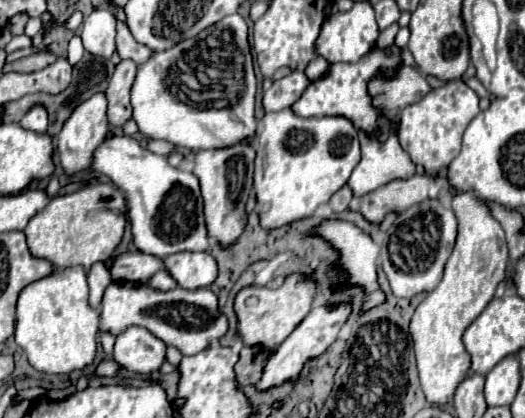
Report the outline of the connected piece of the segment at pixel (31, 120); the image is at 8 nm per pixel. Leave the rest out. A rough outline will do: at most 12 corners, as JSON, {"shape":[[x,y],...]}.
{"shape":[[35,105],[23,119],[21,127],[45,133],[47,111]]}

